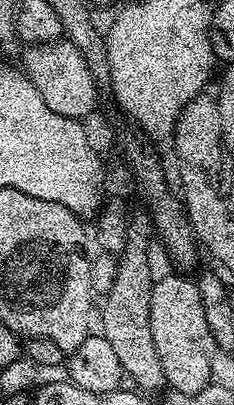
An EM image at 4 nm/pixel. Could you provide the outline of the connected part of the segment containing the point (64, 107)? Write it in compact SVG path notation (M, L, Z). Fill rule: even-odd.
M67 41L37 43L29 46L25 51L28 52L24 55L22 71L33 83L38 93L42 95L47 108L52 109L61 117L79 121L83 121L89 114L97 110L98 88L96 82L86 65L86 60L82 58L82 53L78 53L78 49L74 49L72 43Z

